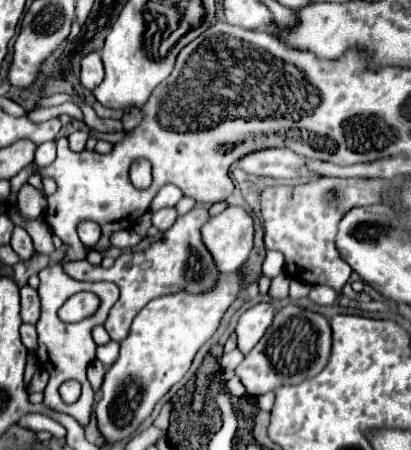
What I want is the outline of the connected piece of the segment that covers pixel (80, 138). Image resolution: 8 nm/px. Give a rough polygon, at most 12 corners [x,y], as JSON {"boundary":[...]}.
{"boundary":[[74,131],[68,135],[70,149],[80,153],[86,149],[88,133]]}

